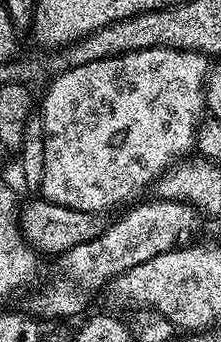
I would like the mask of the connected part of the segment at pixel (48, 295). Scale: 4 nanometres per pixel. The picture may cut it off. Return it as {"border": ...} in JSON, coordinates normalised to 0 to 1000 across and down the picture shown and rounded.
{"border":[[[688,576],[683,582],[670,594],[643,594],[647,588],[633,588],[611,599],[584,602],[570,611],[579,617],[543,632],[520,652],[484,649],[434,693],[416,693],[407,705],[380,705],[380,716],[344,716],[326,728],[308,728],[271,757],[271,769],[281,769],[281,807],[249,827],[217,830],[140,880],[140,904],[131,901],[131,906],[172,927],[190,927],[190,918],[357,918],[353,924],[367,924],[376,918],[367,909],[389,898],[389,868],[403,863],[407,845],[452,839],[480,825],[480,830],[493,830],[579,787],[615,787],[615,775],[652,775],[652,763],[688,763],[688,751],[724,751],[724,740],[760,740],[765,734],[783,734],[792,722],[837,713],[855,702],[842,696],[896,664],[896,640],[905,643],[900,620],[851,594],[706,576]]]}

